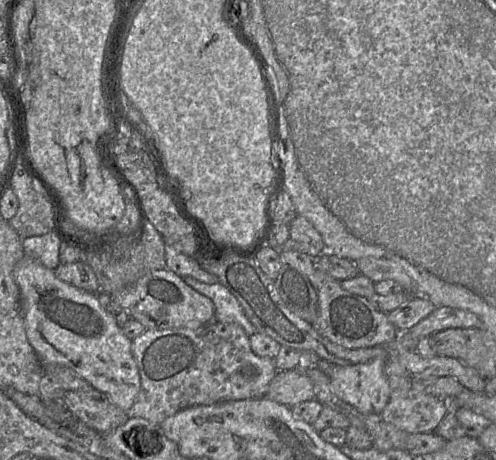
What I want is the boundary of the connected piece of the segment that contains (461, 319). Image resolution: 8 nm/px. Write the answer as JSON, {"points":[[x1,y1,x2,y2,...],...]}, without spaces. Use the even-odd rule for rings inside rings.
{"points":[[436,307,426,318,409,329,411,335,420,339,450,328,477,328,480,320,466,310,451,307]]}

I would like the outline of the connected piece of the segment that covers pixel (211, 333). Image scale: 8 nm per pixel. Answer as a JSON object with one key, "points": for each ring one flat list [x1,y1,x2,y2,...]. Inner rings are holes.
{"points":[[215,317,210,322,195,329,187,327,177,329,146,329,141,335,132,340,131,350,140,374,140,391,134,404,126,413,129,418,144,418,155,424,161,424,167,417,192,406,265,397,270,382,278,372,273,359,258,356,253,352,250,338,239,324,221,323]]}

